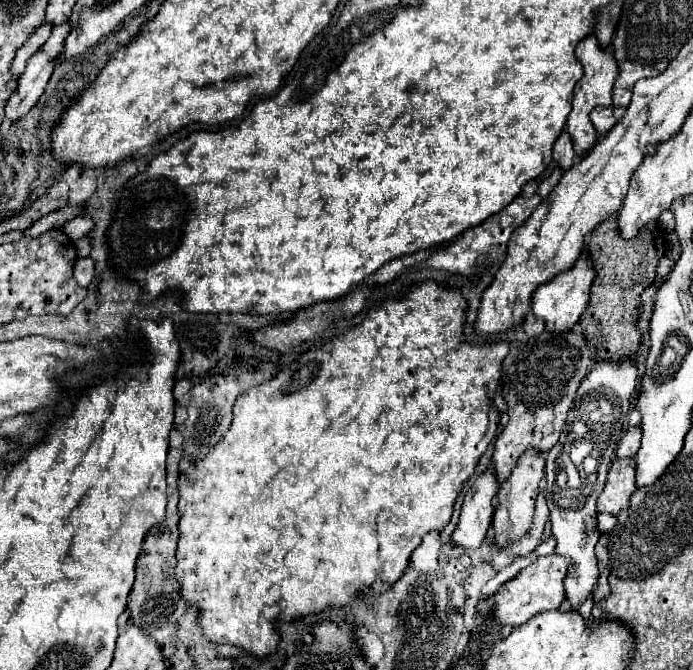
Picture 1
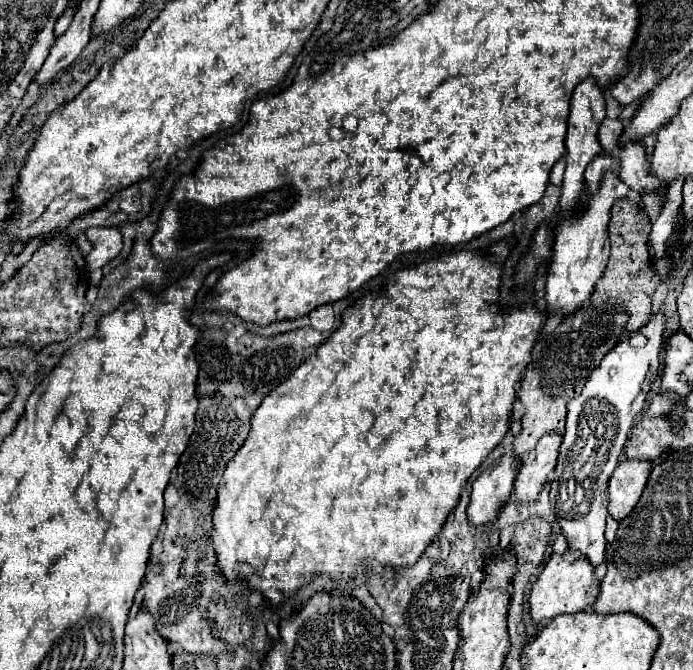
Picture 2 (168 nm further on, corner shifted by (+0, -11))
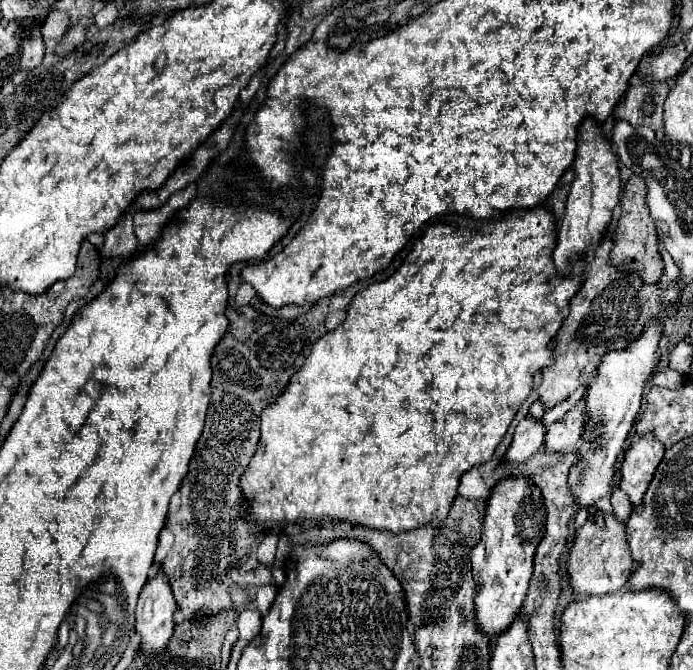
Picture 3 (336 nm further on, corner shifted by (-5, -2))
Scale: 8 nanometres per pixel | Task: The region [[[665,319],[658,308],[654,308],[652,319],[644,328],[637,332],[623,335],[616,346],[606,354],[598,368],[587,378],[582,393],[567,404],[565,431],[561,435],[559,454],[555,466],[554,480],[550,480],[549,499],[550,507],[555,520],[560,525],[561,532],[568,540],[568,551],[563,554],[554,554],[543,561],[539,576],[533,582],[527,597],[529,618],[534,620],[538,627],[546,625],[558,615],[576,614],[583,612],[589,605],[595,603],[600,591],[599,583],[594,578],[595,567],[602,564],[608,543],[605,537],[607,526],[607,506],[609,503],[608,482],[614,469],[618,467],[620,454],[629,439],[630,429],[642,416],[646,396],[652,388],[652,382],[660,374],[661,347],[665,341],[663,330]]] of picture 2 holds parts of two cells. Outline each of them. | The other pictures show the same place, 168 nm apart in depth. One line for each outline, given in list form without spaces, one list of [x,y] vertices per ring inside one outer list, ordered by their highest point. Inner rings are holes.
[[[654,308],[648,324],[637,332],[623,335],[587,378],[582,393],[567,404],[554,480],[548,482],[550,507],[568,540],[567,550],[581,552],[595,567],[604,562],[608,547],[605,529],[609,478],[618,467],[618,458],[629,439],[630,429],[642,416],[652,382],[660,374],[664,327],[664,316]]]
[[[581,552],[552,553],[548,560],[543,561],[539,576],[528,594],[529,618],[540,627],[558,615],[576,614],[593,605],[600,591],[600,582],[594,578],[594,570],[595,566]]]

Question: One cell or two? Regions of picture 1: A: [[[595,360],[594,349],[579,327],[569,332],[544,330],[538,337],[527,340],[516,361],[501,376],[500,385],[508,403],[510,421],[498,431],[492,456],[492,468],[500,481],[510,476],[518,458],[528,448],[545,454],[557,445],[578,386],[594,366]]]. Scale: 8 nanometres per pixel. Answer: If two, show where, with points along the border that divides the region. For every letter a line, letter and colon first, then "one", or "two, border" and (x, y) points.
A: one

